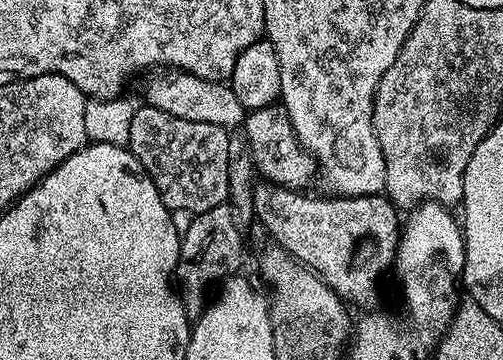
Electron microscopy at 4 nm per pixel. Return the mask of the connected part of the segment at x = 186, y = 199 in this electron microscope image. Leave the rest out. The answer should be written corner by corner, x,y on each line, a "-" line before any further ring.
150,106
136,107
133,123
129,129
129,142
126,147
141,162
151,181
157,186
163,204
170,211
191,210
198,214
226,205
229,197
229,132
221,126
213,126
209,122
189,122
185,118
177,118
173,114
165,114
165,110
157,110

